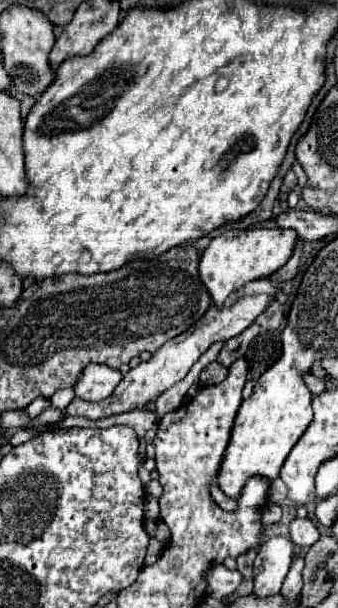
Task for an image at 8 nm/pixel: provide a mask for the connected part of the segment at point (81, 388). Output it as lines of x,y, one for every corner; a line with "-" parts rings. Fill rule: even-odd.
93,365
85,369
85,375
81,375
79,383
75,383
75,393
81,399
87,401
101,401
107,399
117,383
121,381
121,371
111,369
105,365

